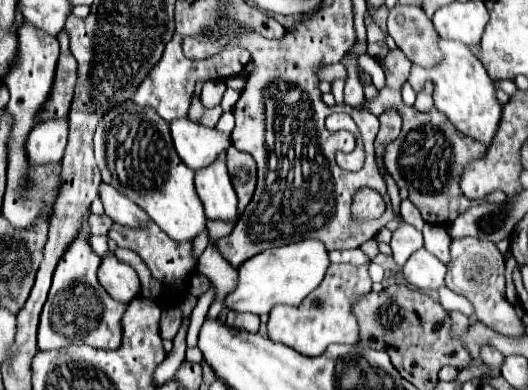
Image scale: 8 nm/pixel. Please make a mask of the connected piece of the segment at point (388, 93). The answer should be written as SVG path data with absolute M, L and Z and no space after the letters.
M398 49L390 51L384 59L378 61L386 73L386 87L378 93L374 101L366 101L362 109L380 115L388 109L394 109L402 117L402 133L396 141L392 141L386 149L386 169L396 181L396 185L402 189L408 189L408 199L418 207L422 213L422 219L430 225L448 225L452 223L460 213L470 209L474 201L466 199L460 189L460 179L464 169L476 161L482 159L486 153L486 147L480 145L480 141L472 141L470 137L460 135L460 131L440 113L438 109L430 109L426 113L416 111L414 107L404 105L400 97L400 87L408 77L408 71L412 63L404 53Z

